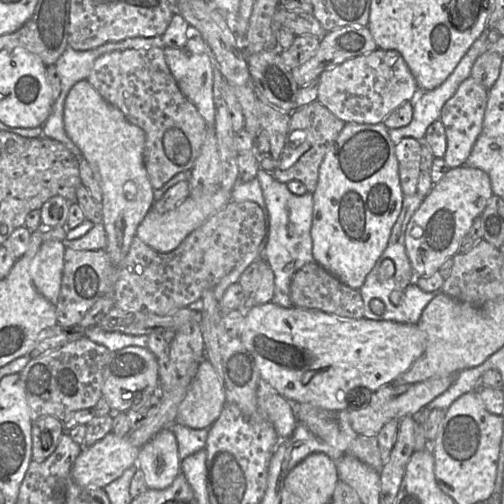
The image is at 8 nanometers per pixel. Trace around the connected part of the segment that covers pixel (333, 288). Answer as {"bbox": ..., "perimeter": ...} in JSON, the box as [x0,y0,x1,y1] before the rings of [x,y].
{"bbox":[290,262,364,318],"perimeter":[[[316,262],[306,264],[294,274],[290,284],[290,298],[294,307],[317,310],[339,318],[364,318],[364,302],[360,291],[342,283]]]}

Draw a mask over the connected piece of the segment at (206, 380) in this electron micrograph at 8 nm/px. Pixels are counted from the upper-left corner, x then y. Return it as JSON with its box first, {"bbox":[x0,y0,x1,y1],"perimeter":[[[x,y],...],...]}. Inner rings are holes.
{"bbox":[175,358,226,429],"perimeter":[[[204,358],[179,404],[175,423],[192,429],[209,429],[226,403],[219,377]]]}

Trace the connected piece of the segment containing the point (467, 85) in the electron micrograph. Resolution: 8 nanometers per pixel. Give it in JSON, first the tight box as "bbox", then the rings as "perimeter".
{"bbox":[439,76,488,168],"perimeter":[[[472,76],[465,79],[456,92],[445,102],[439,120],[445,128],[447,147],[443,159],[450,168],[466,164],[483,129],[488,92]]]}

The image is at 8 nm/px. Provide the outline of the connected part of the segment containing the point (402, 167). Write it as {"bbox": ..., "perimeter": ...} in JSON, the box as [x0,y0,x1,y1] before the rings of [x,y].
{"bbox":[395,138,421,196],"perimeter":[[[403,138],[395,145],[400,185],[404,196],[417,192],[420,176],[421,144],[414,138]]]}

